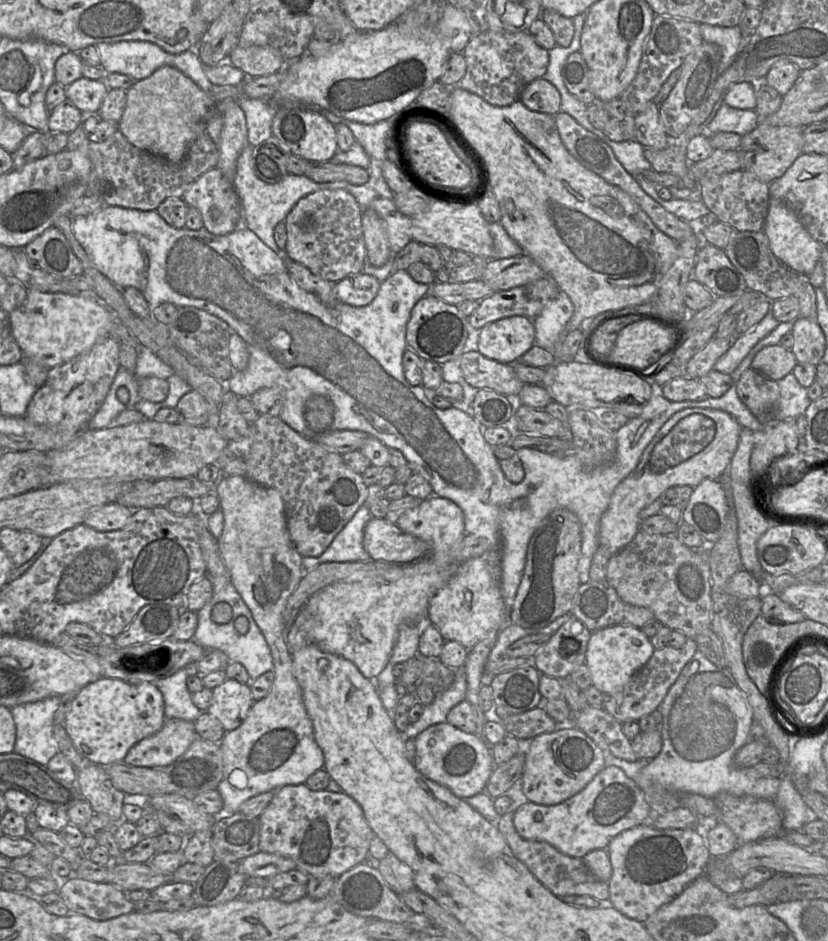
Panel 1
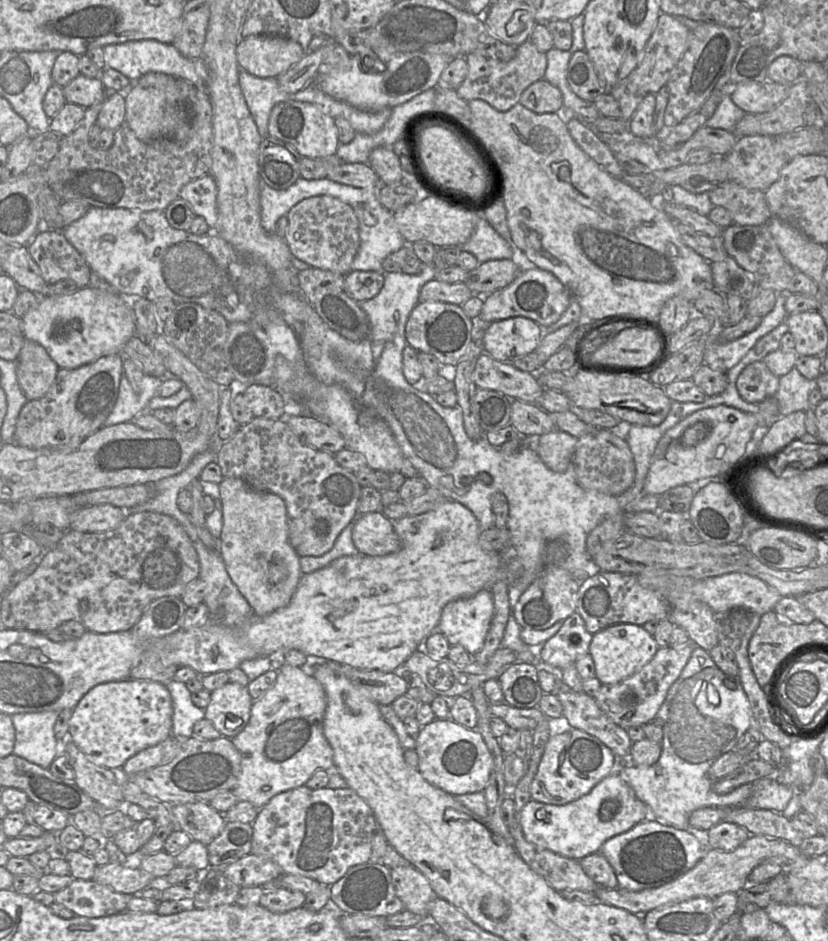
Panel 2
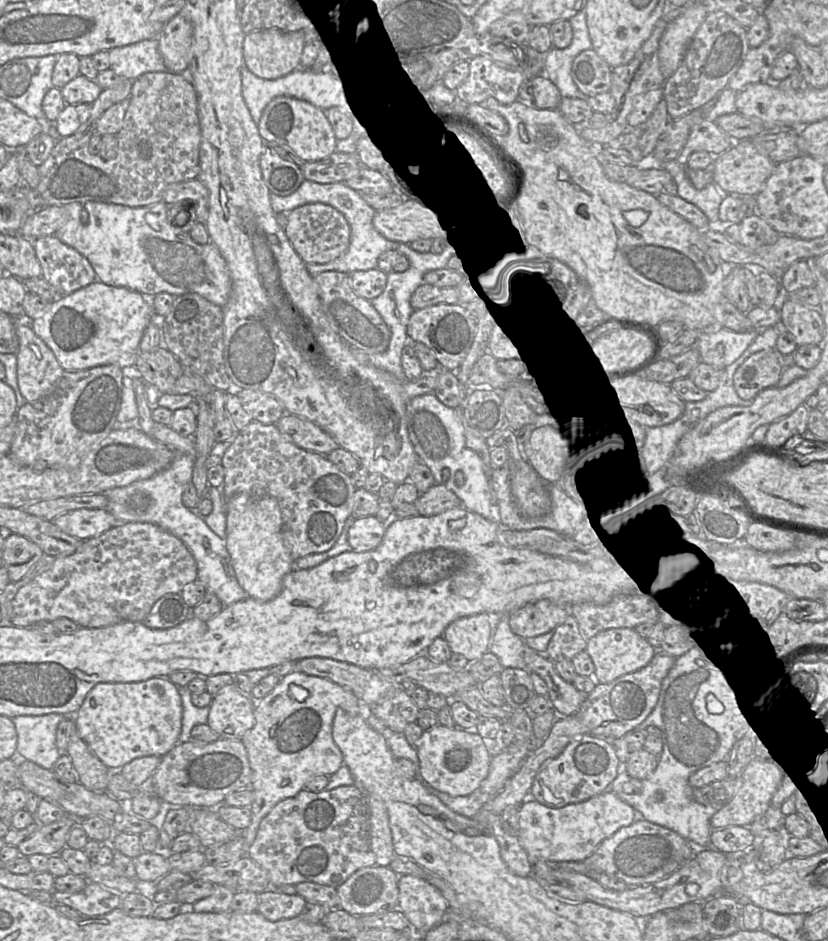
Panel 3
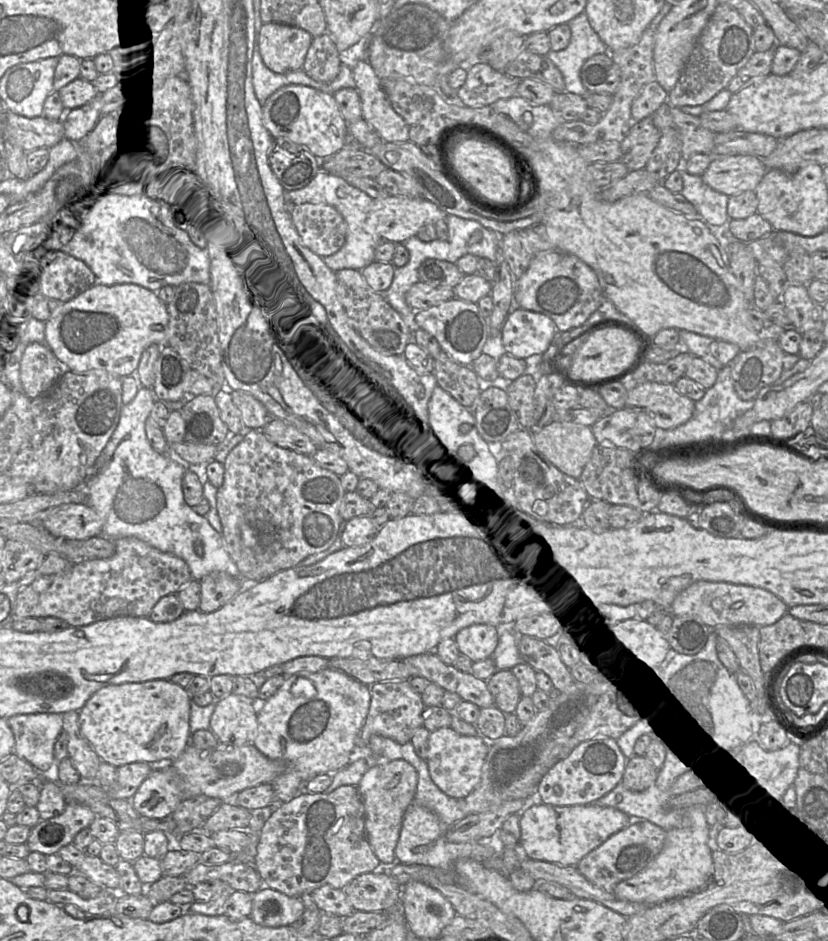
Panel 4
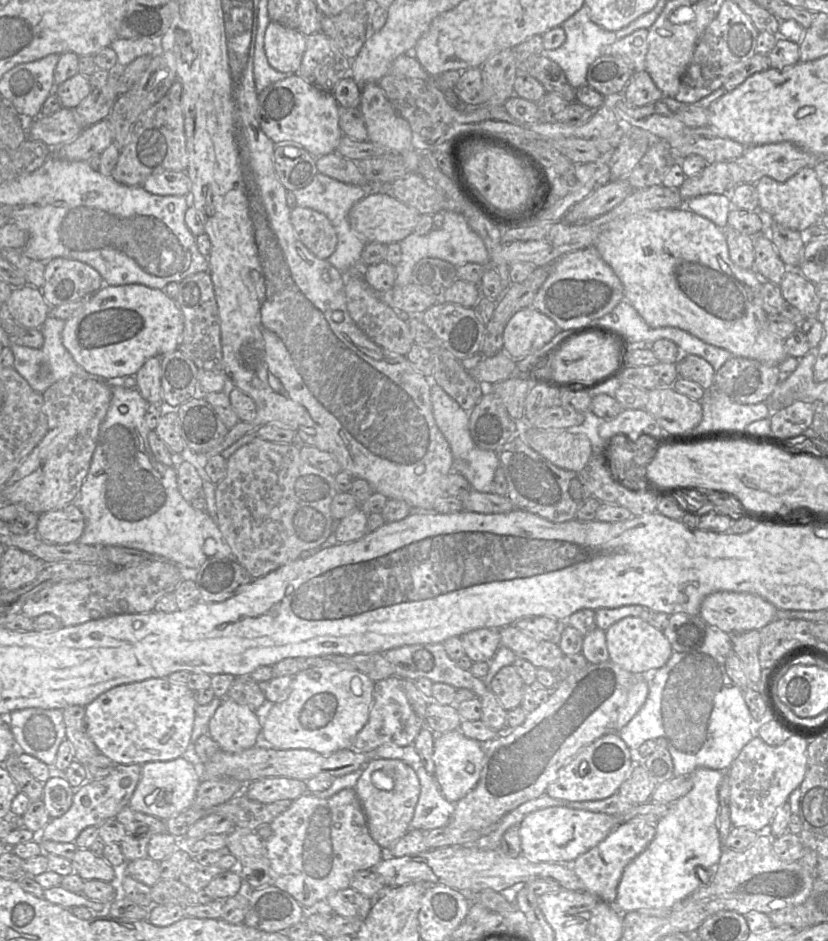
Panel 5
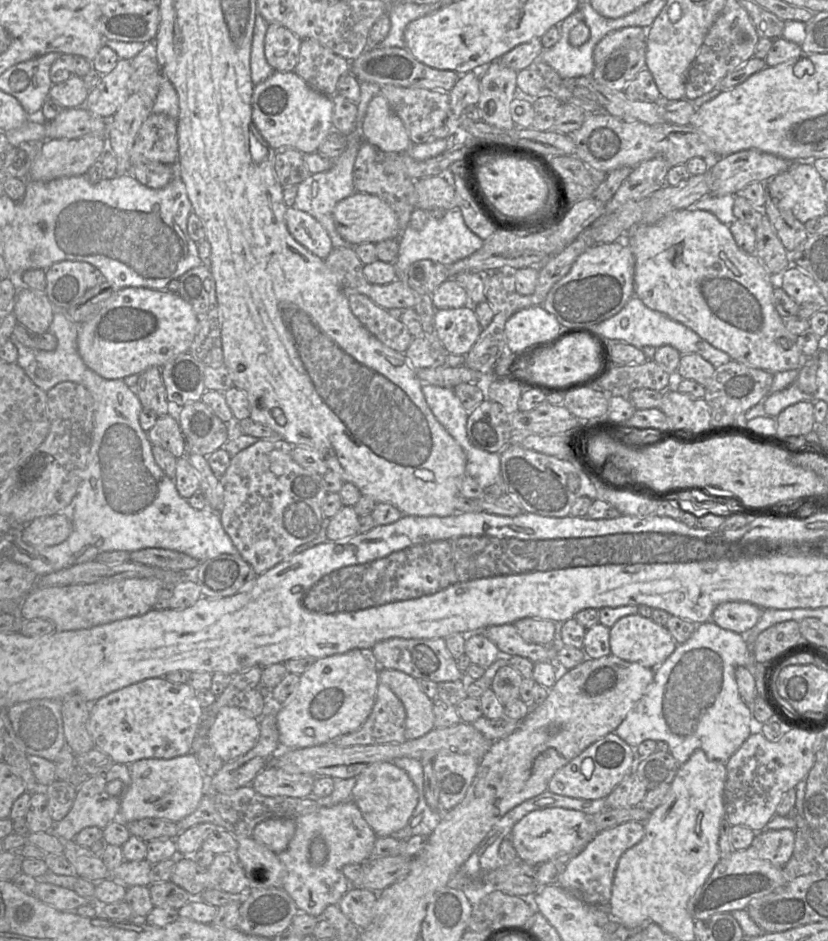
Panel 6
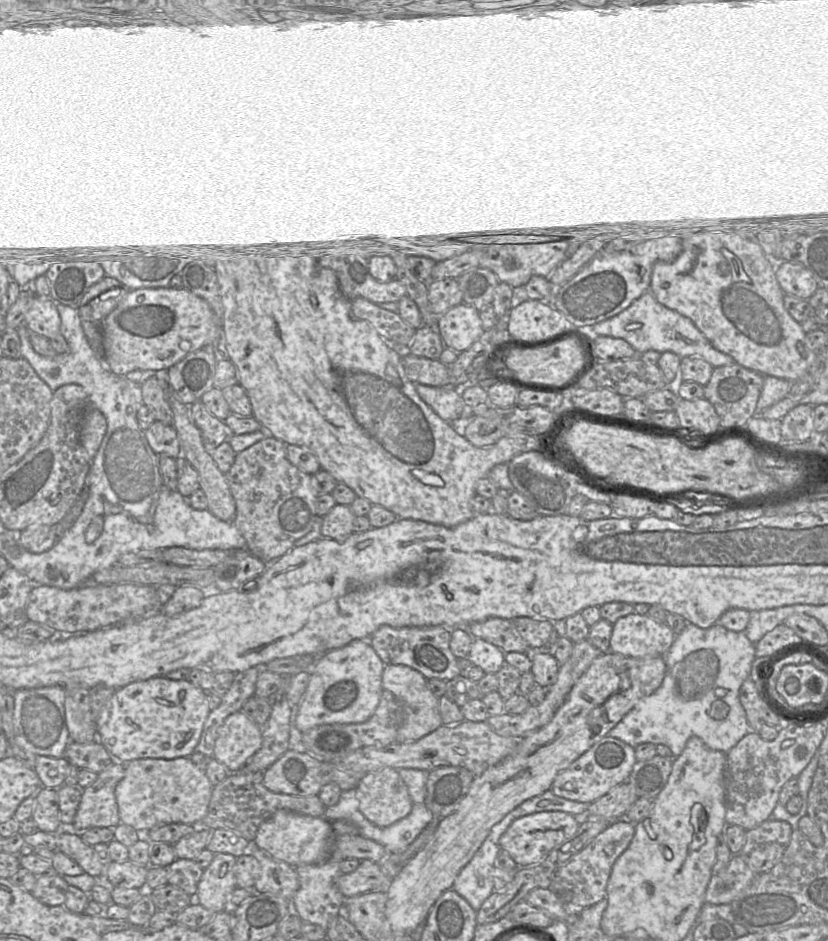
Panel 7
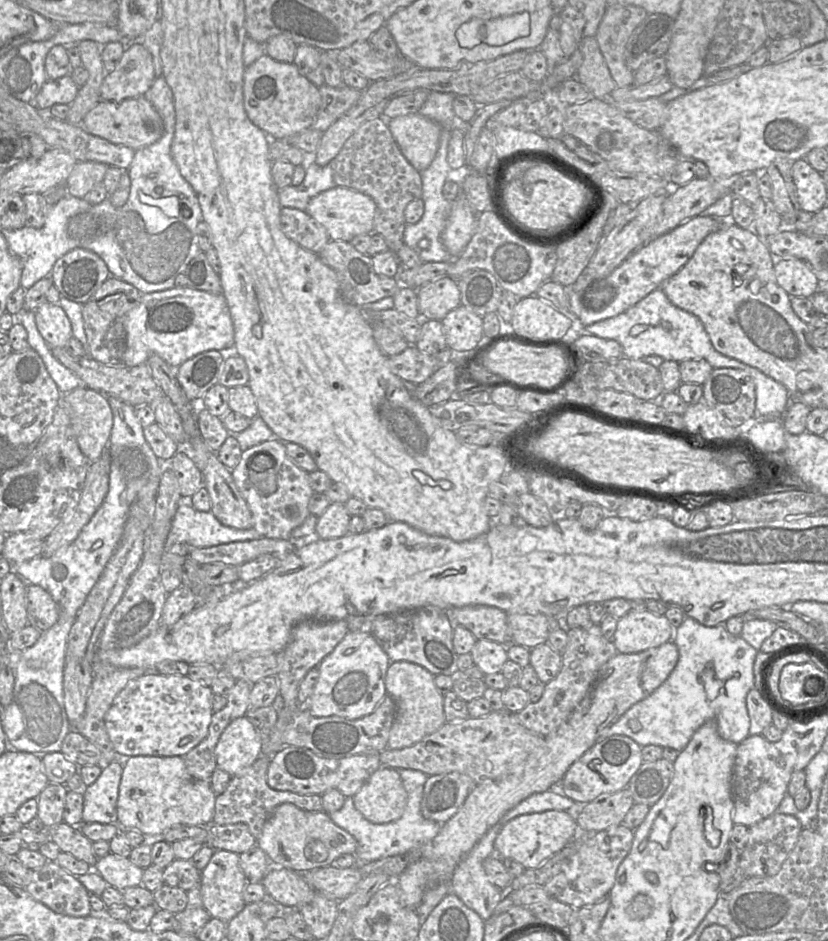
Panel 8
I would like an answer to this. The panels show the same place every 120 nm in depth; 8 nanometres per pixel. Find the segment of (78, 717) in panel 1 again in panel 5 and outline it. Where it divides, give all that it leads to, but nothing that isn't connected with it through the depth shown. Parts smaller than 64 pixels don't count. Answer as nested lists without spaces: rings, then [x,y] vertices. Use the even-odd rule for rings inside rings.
[[[150,678],[116,686],[99,695],[85,706],[86,728],[99,752],[115,764],[174,760],[188,757],[197,705],[187,684]]]

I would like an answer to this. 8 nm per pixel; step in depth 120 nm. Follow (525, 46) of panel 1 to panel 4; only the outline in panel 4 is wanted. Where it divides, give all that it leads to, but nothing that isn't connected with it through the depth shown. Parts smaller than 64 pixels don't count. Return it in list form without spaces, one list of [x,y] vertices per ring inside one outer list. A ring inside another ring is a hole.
[[[470,63],[466,81],[457,93],[467,107],[490,106],[497,100],[516,95],[519,82],[520,79],[496,71],[487,63]]]

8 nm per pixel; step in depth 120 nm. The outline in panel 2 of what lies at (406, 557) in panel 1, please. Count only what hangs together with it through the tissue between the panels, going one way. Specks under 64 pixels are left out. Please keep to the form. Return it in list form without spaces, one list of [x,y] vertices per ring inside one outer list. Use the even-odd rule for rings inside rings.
[[[382,512],[360,515],[352,530],[352,539],[359,554],[386,556],[401,548],[401,541],[393,526],[394,522]]]

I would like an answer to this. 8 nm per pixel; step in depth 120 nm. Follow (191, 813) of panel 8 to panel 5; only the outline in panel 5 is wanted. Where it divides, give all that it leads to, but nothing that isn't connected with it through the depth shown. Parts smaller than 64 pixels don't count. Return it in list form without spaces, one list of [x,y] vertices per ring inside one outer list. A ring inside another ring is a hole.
[[[189,757],[148,762],[142,765],[141,778],[128,806],[135,811],[168,820],[193,805],[200,783],[200,763],[193,763]]]

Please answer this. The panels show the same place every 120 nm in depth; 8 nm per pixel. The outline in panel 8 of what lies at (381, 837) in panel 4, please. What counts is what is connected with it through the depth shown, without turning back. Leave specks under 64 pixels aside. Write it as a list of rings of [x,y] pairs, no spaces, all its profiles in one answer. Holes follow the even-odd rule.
[[[379,768],[354,795],[353,801],[356,809],[372,823],[399,819],[407,804],[407,793],[398,770]]]

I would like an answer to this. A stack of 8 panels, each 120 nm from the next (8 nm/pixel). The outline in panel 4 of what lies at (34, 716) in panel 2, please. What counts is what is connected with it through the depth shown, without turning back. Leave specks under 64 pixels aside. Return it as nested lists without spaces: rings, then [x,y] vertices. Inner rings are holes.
[[[37,713],[10,717],[15,737],[14,753],[29,762],[40,774],[56,763],[54,745],[63,731],[63,714]]]

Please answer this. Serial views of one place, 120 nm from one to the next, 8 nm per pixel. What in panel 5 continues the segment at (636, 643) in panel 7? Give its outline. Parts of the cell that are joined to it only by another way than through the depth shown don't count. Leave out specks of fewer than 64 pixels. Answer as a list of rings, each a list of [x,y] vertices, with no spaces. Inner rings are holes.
[[[625,617],[606,631],[609,660],[634,675],[653,675],[670,659],[673,650],[663,632],[657,630],[641,617]]]

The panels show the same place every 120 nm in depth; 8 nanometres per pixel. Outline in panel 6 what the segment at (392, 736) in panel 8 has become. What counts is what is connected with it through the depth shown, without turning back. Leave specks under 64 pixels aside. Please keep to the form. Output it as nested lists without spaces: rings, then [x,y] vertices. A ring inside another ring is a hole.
[[[381,668],[379,682],[388,686],[404,705],[406,740],[419,738],[435,728],[433,700],[422,691],[418,679],[399,670]]]

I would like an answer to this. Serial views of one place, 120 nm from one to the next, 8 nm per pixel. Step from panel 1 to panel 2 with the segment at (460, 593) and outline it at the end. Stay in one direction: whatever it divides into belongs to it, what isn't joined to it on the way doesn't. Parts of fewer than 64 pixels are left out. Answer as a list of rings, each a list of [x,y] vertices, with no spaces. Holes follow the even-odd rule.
[[[483,589],[470,598],[448,603],[442,610],[437,629],[450,646],[462,646],[474,656],[484,646],[493,615],[492,592]]]

